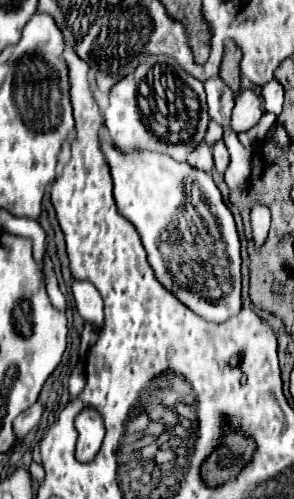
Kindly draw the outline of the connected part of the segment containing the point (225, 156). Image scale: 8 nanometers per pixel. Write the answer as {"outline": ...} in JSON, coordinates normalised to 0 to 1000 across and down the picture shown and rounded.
{"outline":[[[738,285],[731,293],[724,293],[724,313],[731,313],[731,337],[738,337],[738,345],[745,349],[759,349],[765,341],[772,341],[772,333],[779,333],[779,305],[772,305],[772,297],[765,297],[765,289],[759,285]]]}

